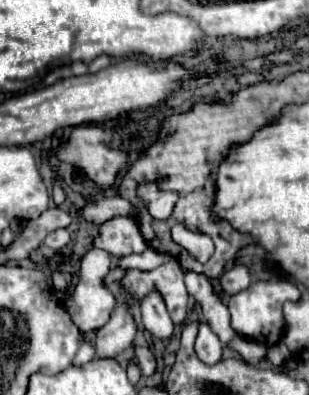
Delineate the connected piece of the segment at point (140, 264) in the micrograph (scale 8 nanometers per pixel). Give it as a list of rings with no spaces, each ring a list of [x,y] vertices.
[[[148,249],[148,251],[144,251],[144,255],[128,255],[128,257],[122,257],[118,261],[118,267],[120,269],[132,269],[132,267],[136,267],[136,269],[150,271],[150,269],[156,269],[160,263],[164,263],[168,259],[172,259],[172,257]]]

